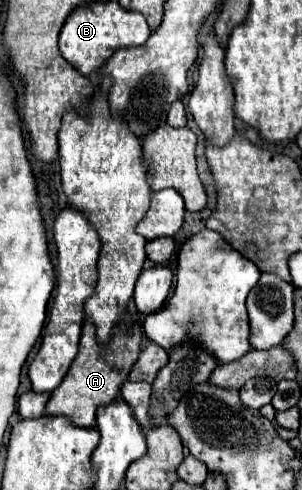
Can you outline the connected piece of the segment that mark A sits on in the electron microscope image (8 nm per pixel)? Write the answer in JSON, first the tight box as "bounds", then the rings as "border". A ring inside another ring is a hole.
{"bounds":[45,310,141,428],"border":[[[129,310],[121,314],[121,320],[115,324],[109,342],[99,344],[95,336],[95,326],[89,318],[85,318],[81,346],[75,362],[71,364],[69,372],[65,374],[63,382],[51,392],[51,398],[45,406],[45,414],[51,416],[67,416],[73,424],[91,428],[95,426],[95,412],[101,404],[109,404],[119,394],[123,382],[129,376],[131,366],[139,358],[141,352],[141,318],[133,316]]]}

